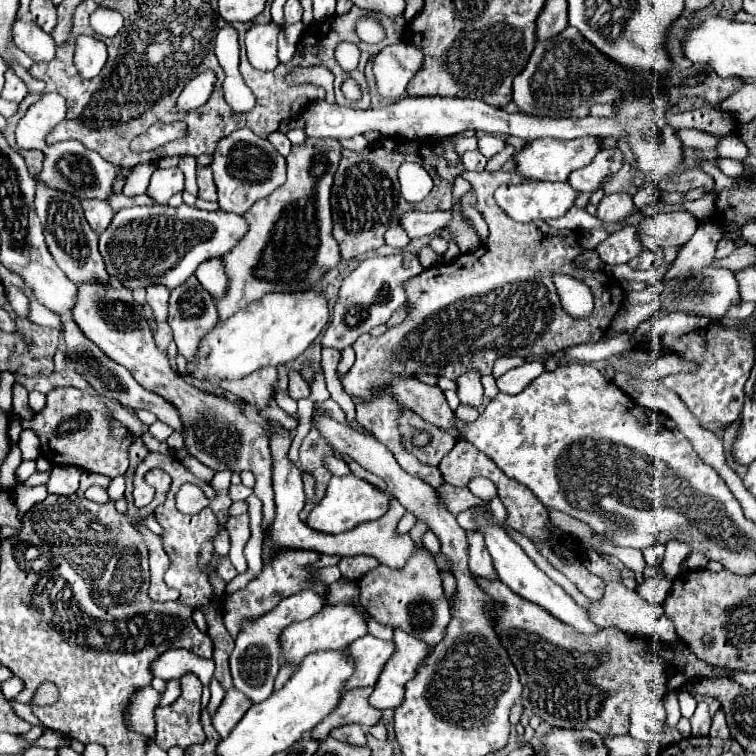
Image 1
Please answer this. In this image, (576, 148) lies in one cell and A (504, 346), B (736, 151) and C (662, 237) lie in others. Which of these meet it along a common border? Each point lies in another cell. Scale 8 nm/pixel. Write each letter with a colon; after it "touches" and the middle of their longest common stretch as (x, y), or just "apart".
A: touches (518, 172)
B: apart
C: apart

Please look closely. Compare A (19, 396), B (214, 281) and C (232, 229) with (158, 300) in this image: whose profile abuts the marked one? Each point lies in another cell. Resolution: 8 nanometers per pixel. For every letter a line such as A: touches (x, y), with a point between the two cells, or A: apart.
A: apart
B: apart
C: touches (159, 284)

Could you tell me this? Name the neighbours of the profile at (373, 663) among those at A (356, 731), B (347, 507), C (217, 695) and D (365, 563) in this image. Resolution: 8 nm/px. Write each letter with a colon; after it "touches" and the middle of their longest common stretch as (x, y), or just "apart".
A: apart
B: apart
C: apart
D: apart

